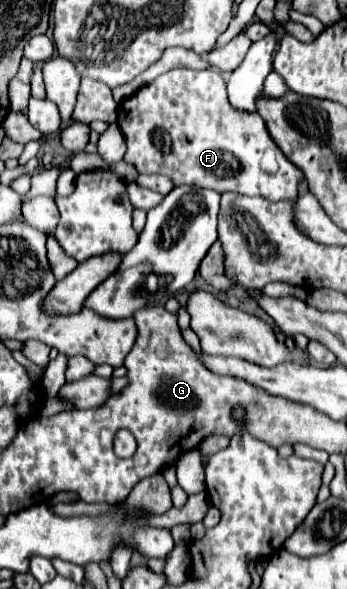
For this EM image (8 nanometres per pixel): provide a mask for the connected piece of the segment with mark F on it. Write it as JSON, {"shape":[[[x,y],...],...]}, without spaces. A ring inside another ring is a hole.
{"shape":[[[173,69],[161,77],[157,77],[151,85],[145,85],[139,93],[135,93],[133,97],[129,97],[127,101],[123,101],[119,105],[119,117],[117,117],[117,123],[121,125],[121,131],[125,133],[125,139],[127,139],[127,153],[123,157],[125,163],[131,163],[139,173],[159,173],[159,175],[167,175],[175,185],[201,185],[201,187],[207,187],[207,189],[213,189],[213,191],[219,191],[219,193],[239,193],[239,195],[249,195],[249,197],[263,197],[263,199],[269,199],[269,201],[293,201],[297,195],[299,195],[299,181],[303,179],[303,173],[301,169],[297,169],[285,155],[283,151],[275,145],[275,141],[271,139],[267,127],[265,127],[265,121],[257,115],[257,113],[237,113],[235,109],[229,109],[229,99],[227,99],[227,93],[225,93],[225,81],[221,77],[221,73],[217,71],[189,71],[189,69]],[[267,155],[273,155],[275,163],[271,165],[271,169],[265,165],[265,157]]]}

